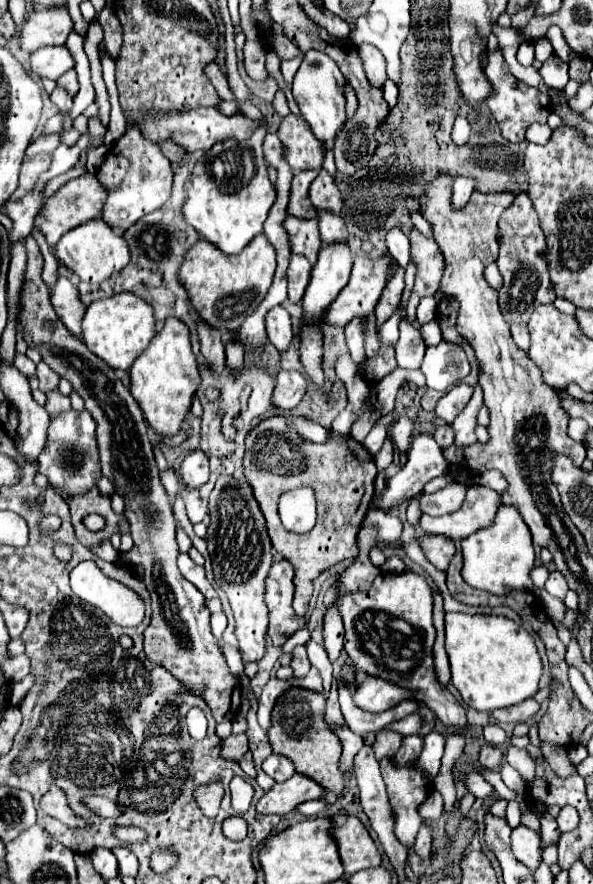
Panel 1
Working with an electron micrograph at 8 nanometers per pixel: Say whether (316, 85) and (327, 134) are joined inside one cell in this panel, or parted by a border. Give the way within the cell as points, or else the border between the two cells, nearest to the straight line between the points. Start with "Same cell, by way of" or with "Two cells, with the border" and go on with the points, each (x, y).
Same cell, by way of (329, 113)

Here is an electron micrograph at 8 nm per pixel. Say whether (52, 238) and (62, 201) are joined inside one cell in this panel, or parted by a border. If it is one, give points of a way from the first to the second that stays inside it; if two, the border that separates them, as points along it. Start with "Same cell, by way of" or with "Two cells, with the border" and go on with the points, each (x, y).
Same cell, by way of (55, 220)

